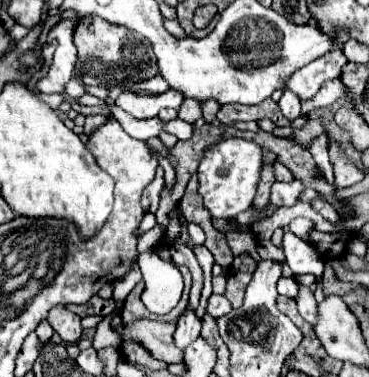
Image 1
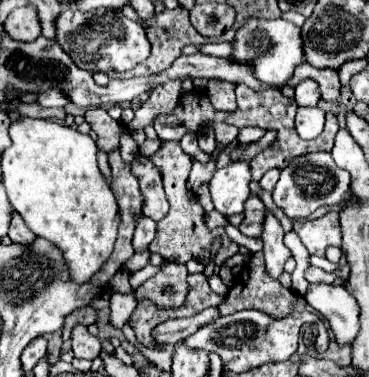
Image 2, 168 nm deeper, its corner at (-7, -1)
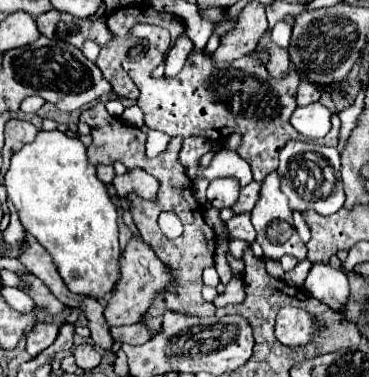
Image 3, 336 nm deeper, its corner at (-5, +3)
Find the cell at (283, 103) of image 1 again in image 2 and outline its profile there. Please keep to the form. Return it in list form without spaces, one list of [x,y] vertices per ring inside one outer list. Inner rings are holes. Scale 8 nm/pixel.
[[[298,108],[296,112],[296,132],[304,140],[312,140],[322,134],[326,114],[320,108]]]

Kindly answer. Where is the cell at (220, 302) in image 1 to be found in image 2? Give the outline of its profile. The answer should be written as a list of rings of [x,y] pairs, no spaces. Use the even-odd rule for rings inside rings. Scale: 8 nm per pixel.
[[[206,308],[190,318],[176,318],[176,320],[166,320],[162,324],[158,324],[154,330],[152,330],[152,338],[156,344],[170,344],[174,346],[176,342],[188,338],[192,332],[200,330],[202,326],[206,324],[212,324],[212,320],[220,318],[220,312],[218,308]]]

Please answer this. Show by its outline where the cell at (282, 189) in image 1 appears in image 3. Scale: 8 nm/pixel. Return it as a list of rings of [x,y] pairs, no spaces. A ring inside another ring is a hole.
[[[290,140],[280,152],[278,176],[280,176],[280,190],[286,194],[292,212],[314,210],[318,214],[334,214],[344,206],[340,152],[336,148],[318,146],[314,142]]]

